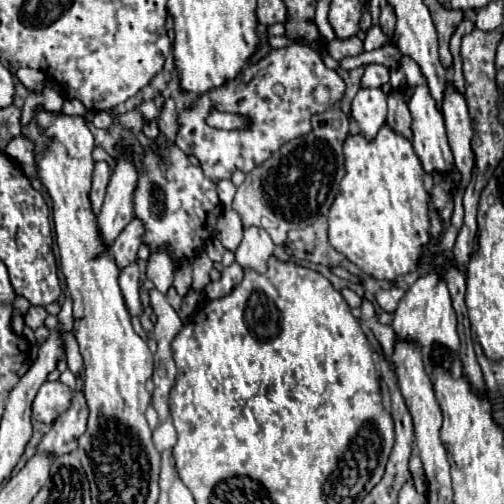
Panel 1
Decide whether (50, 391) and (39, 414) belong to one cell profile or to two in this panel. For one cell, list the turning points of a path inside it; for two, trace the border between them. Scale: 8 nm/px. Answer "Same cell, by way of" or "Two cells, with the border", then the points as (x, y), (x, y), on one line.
Same cell, by way of (49, 401)

